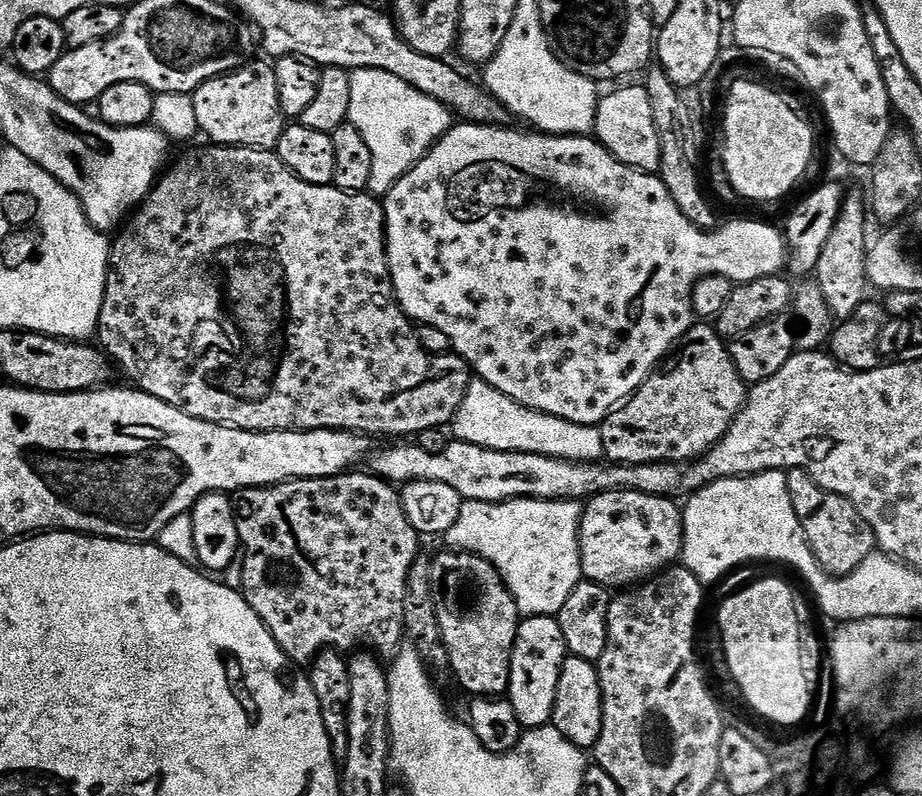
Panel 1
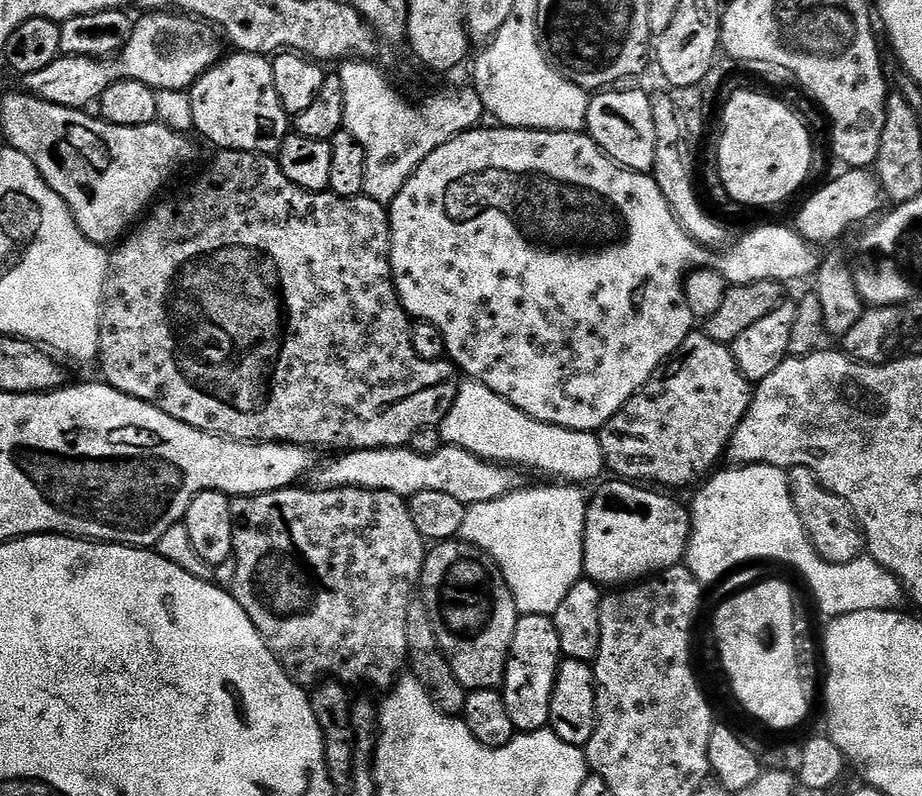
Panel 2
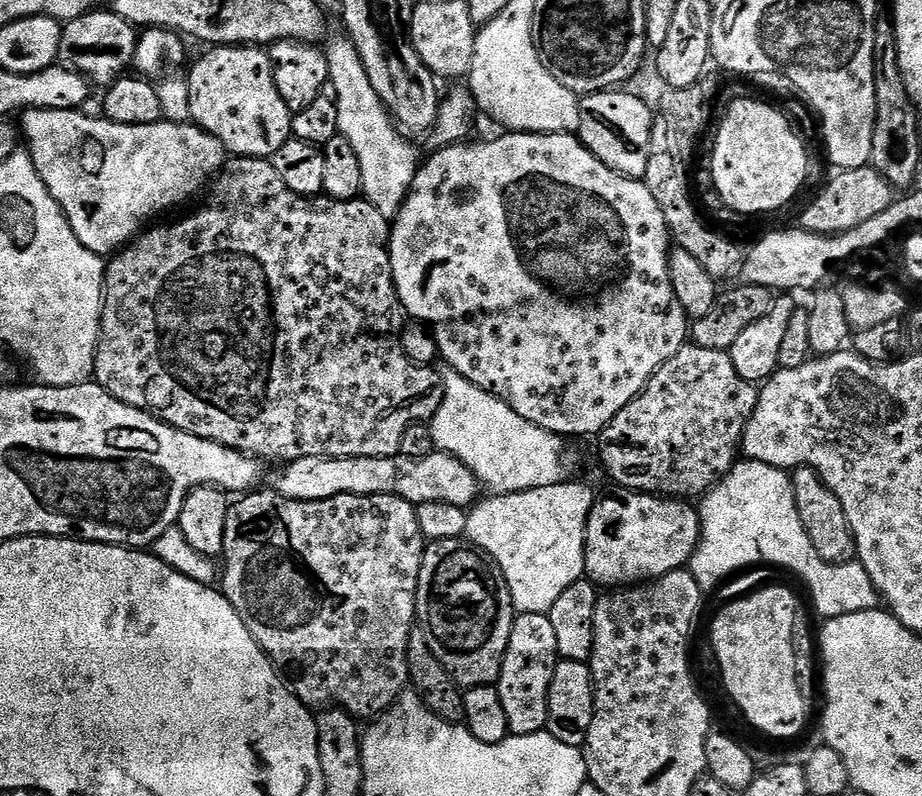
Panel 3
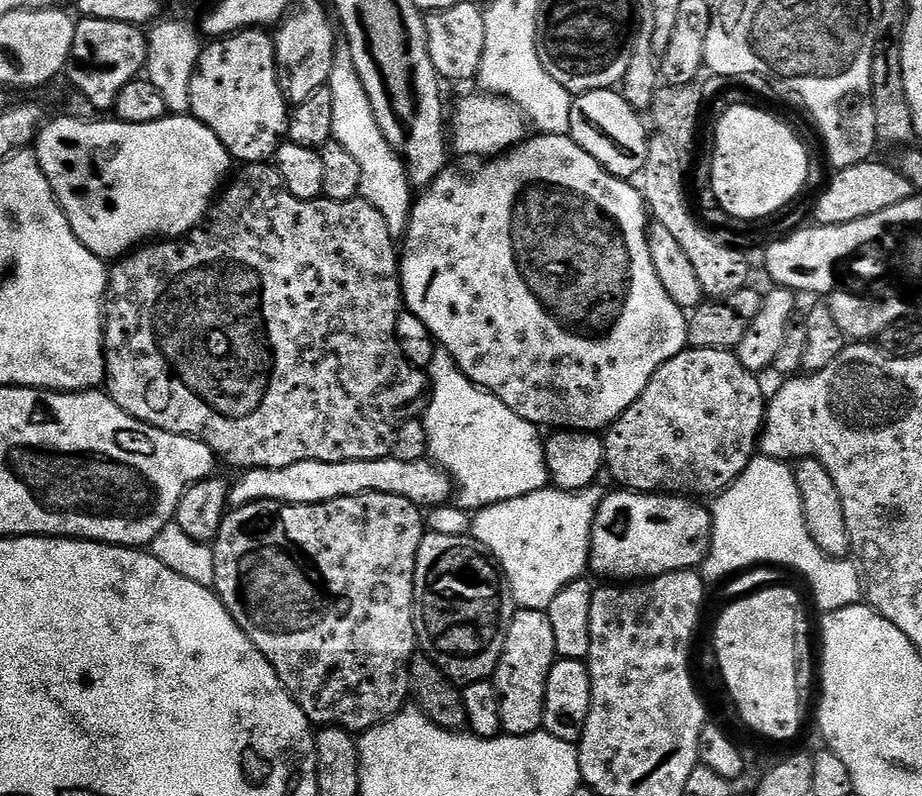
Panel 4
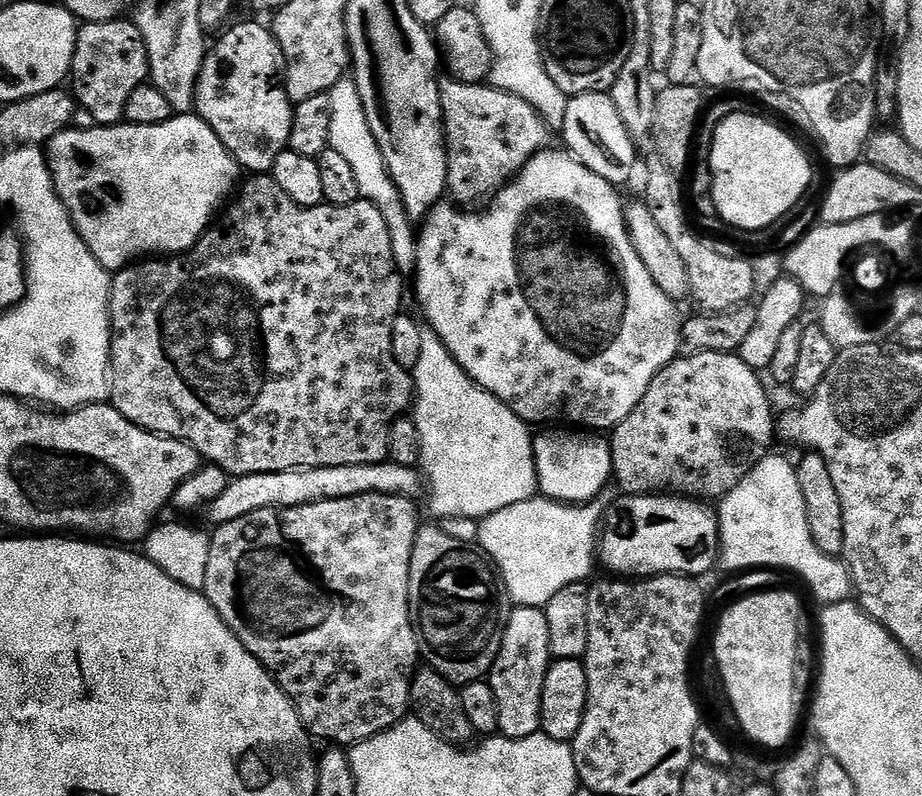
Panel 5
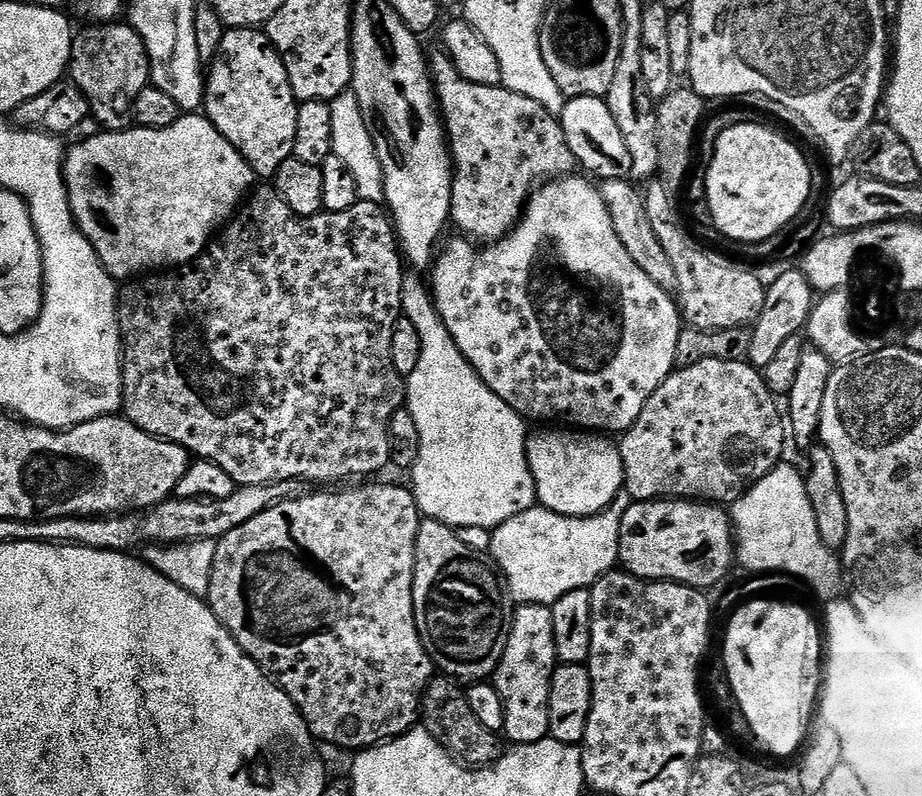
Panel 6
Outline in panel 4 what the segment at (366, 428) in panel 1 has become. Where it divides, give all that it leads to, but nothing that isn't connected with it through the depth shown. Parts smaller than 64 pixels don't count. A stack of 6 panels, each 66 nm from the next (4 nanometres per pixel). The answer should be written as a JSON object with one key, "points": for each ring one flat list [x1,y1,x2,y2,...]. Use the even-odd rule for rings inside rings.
{"points":[[261,162,261,163,259,163,259,164,250,164,250,165,247,165,247,166,244,166,244,167,241,167,241,169,242,169,242,170,241,170,241,172,240,172,240,177,238,177,238,178,237,178,237,180,236,180,236,181,234,181,234,182,233,182,233,184,232,184,232,185,230,185,230,184,231,184,231,183,229,183,229,184,228,184,228,185,227,185,227,187,225,187,225,188,224,188,224,189,223,189,223,192,222,192,222,195,221,195,221,196,220,196,220,197,219,197,219,199,217,199,217,200,216,200,216,201,215,201,215,203,213,203,213,205,212,205,212,207,211,207,211,209,210,209,210,215,209,215,209,216,208,216,208,217,207,217,207,219,205,219,205,221,204,221,204,223,203,223,203,225,202,225,202,226,201,226,201,227,198,227,198,228,196,228,196,229,195,229,195,230,193,230,193,231,192,231,192,232,189,232,189,233,188,233,188,235,187,235,187,236,185,236,185,237,183,237,183,238,164,238,164,239,161,239,161,240,160,240,160,241,159,241,159,242,148,242,148,243,145,243,145,244,144,244,144,245,143,245,143,246,141,246,141,247,139,247,139,248,137,248,137,249,135,249,135,250,133,250,133,251,131,251,131,252,129,252,129,253,128,253,128,255,127,255,127,256,125,256,125,257,123,257,123,258,121,258,121,259,119,259,119,260,117,260,117,261,115,261,115,263,113,263,113,264,112,264,112,265,111,265,111,268,110,268,110,271,109,271,109,273,108,273,108,291,107,291,107,293,106,293,106,299,105,299,105,302,104,302,104,375,105,375,105,377,106,377,106,391,107,391,107,393,108,393,108,395,109,395,109,396,111,396,111,398,112,398,112,400,113,400,113,401,114,401,114,403,115,403,115,404,117,404,117,405,118,405,118,407,119,407,119,408,121,408,121,409,122,409,122,410,126,410,126,414,130,414,130,415,131,415,131,416,133,416,133,417,134,417,134,418,138,418,138,419,139,419,139,420,141,420,141,421,142,421,142,422,146,422,146,423,147,423,147,424,149,424,149,425,150,425,150,426,154,426,154,427,155,427,155,428,157,428,157,429,158,429,158,430,166,430,166,431,167,431,167,432,169,432,169,433,170,433,170,434,178,434,178,435,179,435,179,436,193,436,193,437,194,437,194,439,196,439,196,440,201,440,201,441,202,441,202,443,203,443,203,444,205,444,205,445,206,445,206,446,210,446,210,450,211,450,211,451,212,451,212,452,214,452,214,453,216,453,216,455,217,455,217,457,219,457,219,459,220,459,220,460,221,460,221,461,223,461,223,463,224,463,224,460,225,460,225,462,226,462,226,463,228,463,228,464,229,464,229,466,230,466,230,467,232,467,232,468,236,468,236,469,235,469,235,470,247,470,247,469,250,469,250,468,281,468,281,467,282,467,282,466,294,466,294,462,346,462,346,461,347,461,347,460,381,460,381,459,382,459,382,458,386,458,386,457,387,457,387,456,391,456,391,455,392,455,392,447,393,447,393,446,394,446,394,438,395,438,395,437,396,437,396,432,397,432,397,431,398,431,398,429,399,429,399,428,400,428,400,424,401,424,401,423,402,423,402,422,406,422,406,421,407,421,407,420,411,420,411,419,413,419,413,418,416,418,416,417,419,417,419,416,420,416,420,415,421,415,421,413,423,413,423,411,424,411,424,409,425,409,425,408,427,408,427,407,428,407,428,396,427,396,427,395,425,395,425,393,427,393,427,392,428,392,428,391,429,391,429,388,430,388,430,381,429,381,429,379,428,379,428,377,427,377,427,375,425,375,425,373,424,373,424,372,423,372,423,371,421,371,421,369,419,369,419,368,415,368,415,366,414,366,414,365,412,365,412,364,411,364,411,363,410,363,410,362,406,362,406,358,405,358,405,357,404,357,404,356,403,356,403,354,402,354,402,353,401,353,401,352,400,352,400,350,399,350,399,348,397,348,397,346,396,346,396,319,398,319,398,318,399,318,399,316,400,316,400,314,401,314,401,311,402,311,402,289,401,289,401,286,400,286,400,262,399,262,399,259,398,259,398,244,397,244,397,241,395,241,395,240,393,240,393,238,392,238,392,235,391,235,391,234,390,234,390,226,386,226,386,218,382,218,382,214,378,214,378,210,374,210,374,206,370,206,370,202,366,202,366,201,365,201,365,200,364,200,364,199,363,199,363,198,357,198,357,199,355,199,355,200,347,200,347,201,346,201,346,202,334,202,334,201,333,201,333,200,326,200,326,199,323,199,323,198,321,198,321,199,318,199,318,200,303,200,303,199,302,199,302,198,294,198,294,194,290,194,290,190,286,190,286,186,285,186,285,185,284,185,284,183,283,183,283,182,282,182,282,178,281,178,281,177,280,177,280,174,279,174,279,172,277,172,277,171,276,171,276,169,275,169,275,167,273,167,273,165,272,165,272,164,271,164,271,163,268,163,268,162]]}

